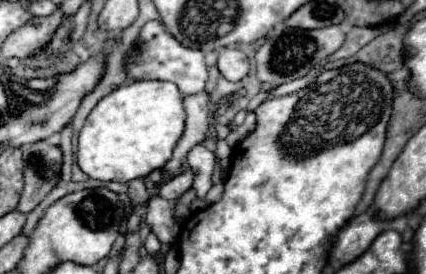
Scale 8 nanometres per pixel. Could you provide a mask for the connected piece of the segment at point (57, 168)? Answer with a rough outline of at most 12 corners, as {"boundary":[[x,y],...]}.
{"boundary":[[45,141],[23,145],[27,215],[59,183],[63,153]]}

